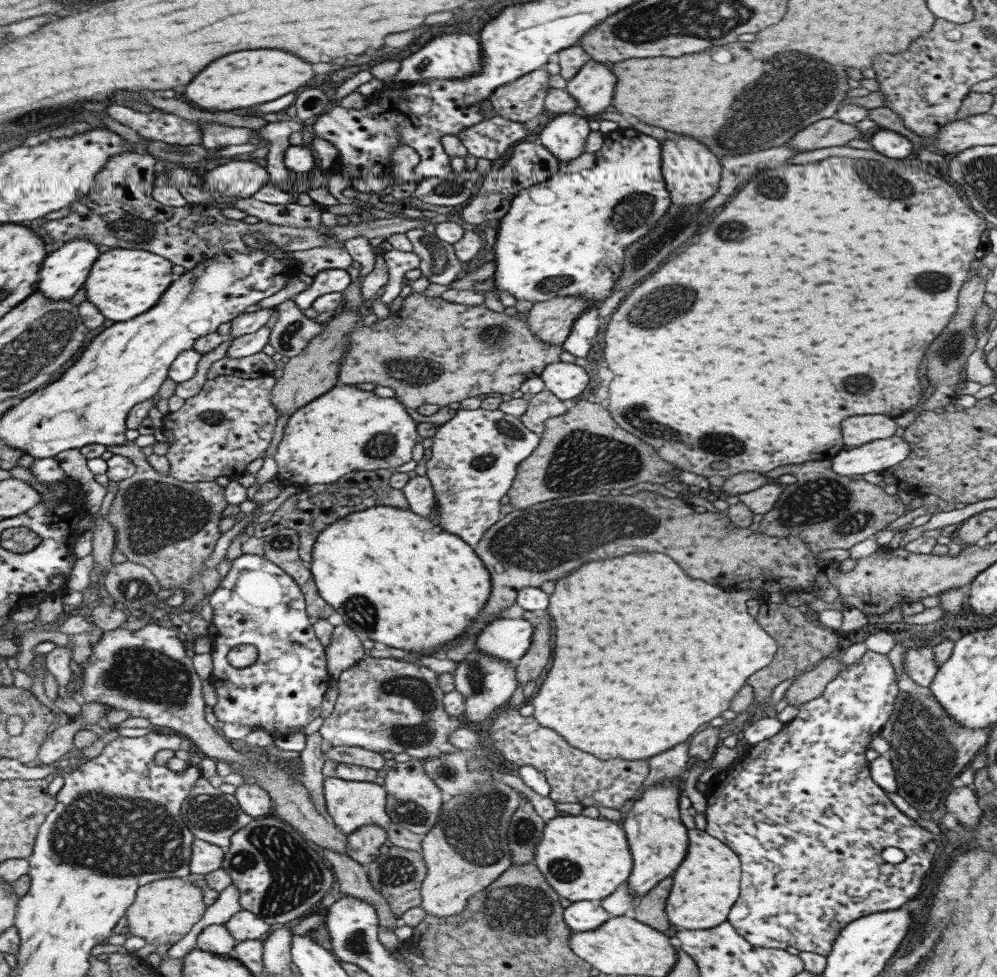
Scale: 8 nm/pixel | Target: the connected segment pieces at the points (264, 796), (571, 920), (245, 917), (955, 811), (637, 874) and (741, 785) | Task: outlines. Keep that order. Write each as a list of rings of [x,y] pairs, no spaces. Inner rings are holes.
[[[247,780],[235,788],[233,795],[239,809],[247,816],[256,818],[271,814],[273,804],[268,795],[268,790],[263,789],[255,782]]]
[[[600,901],[573,902],[562,912],[563,922],[573,933],[595,930],[610,917],[601,907]]]
[[[243,909],[235,912],[222,925],[236,943],[244,942],[245,940],[260,940],[265,937],[269,930],[269,924]]]
[[[970,785],[952,788],[944,801],[946,812],[952,813],[963,826],[975,826],[981,814],[977,798]]]
[[[663,779],[661,782],[641,792],[640,798],[631,801],[632,808],[622,815],[624,831],[629,853],[633,858],[633,870],[631,870],[626,884],[629,894],[638,900],[643,894],[647,894],[659,880],[667,878],[679,862],[685,858],[687,852],[686,829],[679,820],[678,798],[682,791],[682,780]]]
[[[871,650],[865,651],[863,656],[859,658],[853,664],[841,667],[837,676],[833,677],[823,689],[823,692],[817,698],[813,698],[803,703],[802,706],[799,706],[798,712],[794,718],[792,718],[789,722],[784,724],[781,727],[781,730],[775,734],[775,736],[771,736],[771,738],[766,738],[765,740],[761,740],[761,742],[757,742],[757,744],[752,744],[748,747],[747,750],[742,754],[740,758],[736,758],[733,760],[725,769],[719,770],[716,774],[712,776],[712,778],[706,782],[706,788],[704,791],[704,797],[707,801],[707,807],[705,808],[705,821],[707,821],[707,826],[705,826],[704,832],[707,832],[712,838],[719,840],[719,842],[723,842],[727,848],[731,848],[733,852],[738,857],[740,861],[740,889],[737,897],[737,902],[731,906],[731,910],[729,910],[729,916],[727,916],[726,921],[733,926],[734,930],[741,936],[749,945],[772,948],[772,949],[785,949],[787,946],[792,946],[793,948],[797,948],[799,951],[803,952],[815,952],[815,954],[819,954],[819,956],[827,956],[829,951],[831,950],[832,942],[835,941],[835,938],[839,935],[839,932],[842,928],[851,921],[854,921],[856,918],[861,918],[862,916],[867,916],[867,914],[873,914],[875,912],[885,912],[887,910],[897,910],[901,907],[901,904],[905,904],[921,886],[921,876],[927,872],[927,868],[930,868],[930,863],[932,862],[936,849],[939,844],[935,844],[935,841],[932,839],[932,835],[920,828],[915,821],[911,821],[909,818],[906,818],[903,814],[899,813],[899,810],[896,810],[891,802],[887,799],[887,793],[879,788],[870,777],[869,774],[869,761],[865,758],[865,751],[869,746],[869,742],[873,736],[877,735],[881,727],[887,722],[887,718],[889,718],[889,714],[891,714],[891,710],[894,709],[895,698],[897,698],[897,676],[895,675],[895,670],[893,670],[893,666],[891,666],[891,662],[887,659],[886,654],[878,654]],[[887,846],[894,846],[895,848],[901,849],[905,854],[905,860],[898,865],[890,865],[887,862],[884,862],[881,859],[881,850],[883,848],[887,848]]]

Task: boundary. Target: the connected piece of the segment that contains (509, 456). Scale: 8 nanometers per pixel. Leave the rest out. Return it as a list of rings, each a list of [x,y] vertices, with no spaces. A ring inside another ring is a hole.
[[[479,407],[475,410],[457,410],[450,420],[436,428],[431,438],[432,444],[429,447],[431,458],[425,461],[425,474],[432,485],[437,514],[431,517],[431,521],[463,539],[465,544],[473,546],[481,540],[485,530],[499,520],[499,506],[501,506],[499,502],[505,494],[507,495],[515,476],[515,467],[534,452],[540,437],[527,430],[517,417],[505,414],[499,409],[483,410]]]

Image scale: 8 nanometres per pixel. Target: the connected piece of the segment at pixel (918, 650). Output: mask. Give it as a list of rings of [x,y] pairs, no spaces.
[[[923,644],[920,647],[909,647],[903,655],[903,673],[911,677],[915,684],[928,687],[937,672],[933,644]]]

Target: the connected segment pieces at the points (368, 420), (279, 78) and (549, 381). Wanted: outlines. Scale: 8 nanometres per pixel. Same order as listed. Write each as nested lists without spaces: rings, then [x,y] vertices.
[[[337,384],[319,398],[293,411],[283,428],[282,437],[272,460],[277,466],[277,480],[289,485],[331,484],[353,470],[394,469],[411,459],[411,449],[417,438],[417,423],[395,398],[377,398],[371,392],[361,392],[351,386]]]
[[[243,50],[213,60],[185,86],[185,98],[195,106],[211,112],[235,110],[241,106],[247,108],[275,100],[287,92],[297,90],[309,78],[313,78],[311,66],[293,54],[281,50]]]
[[[561,361],[545,366],[539,377],[545,384],[544,391],[551,392],[562,401],[572,399],[579,392],[583,392],[589,381],[582,366]]]

